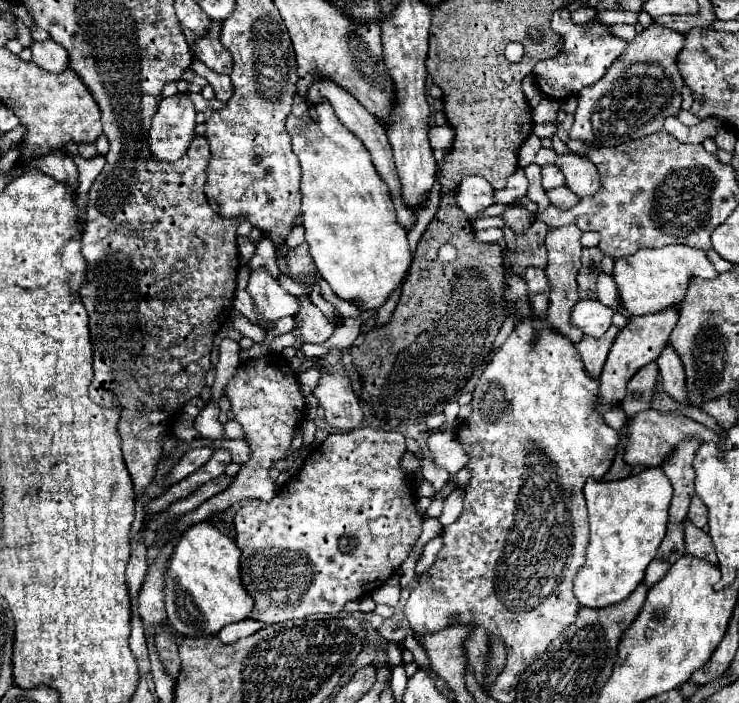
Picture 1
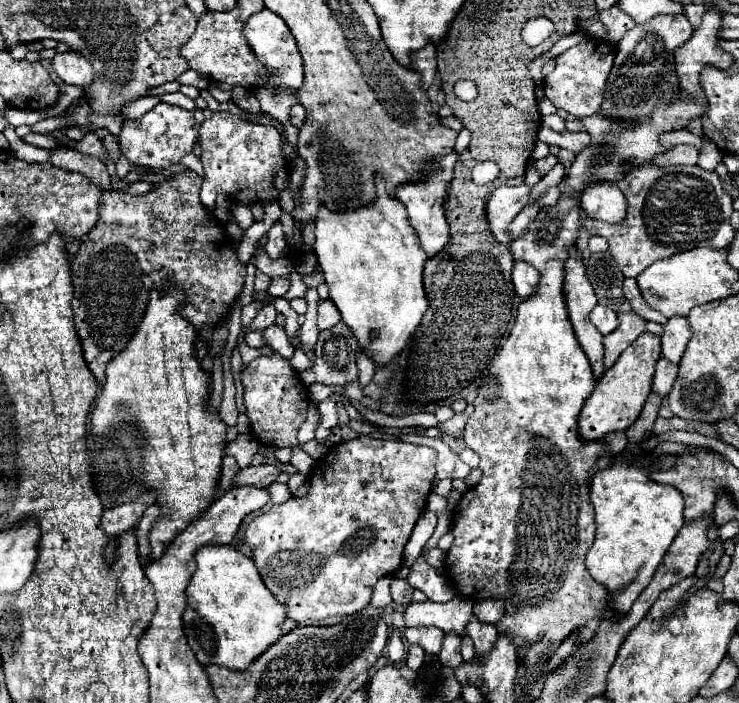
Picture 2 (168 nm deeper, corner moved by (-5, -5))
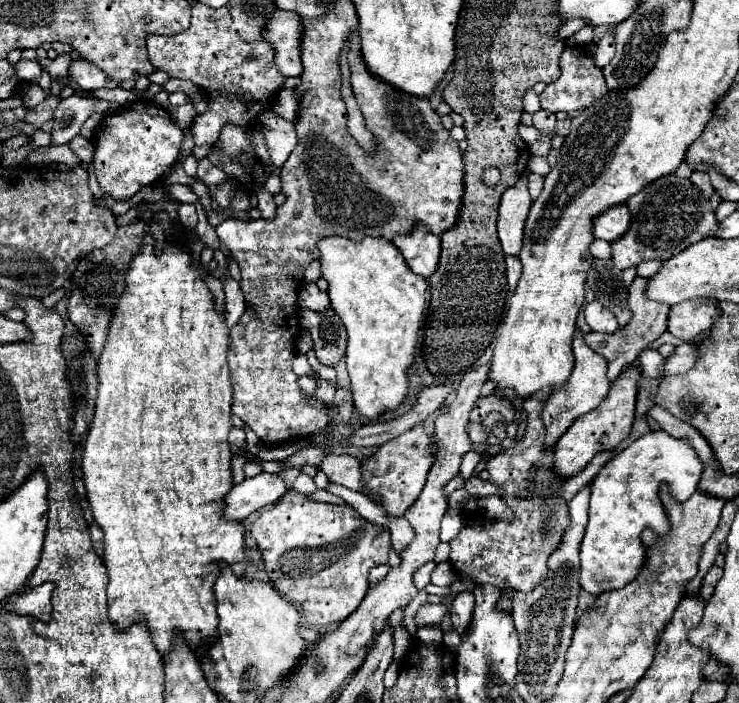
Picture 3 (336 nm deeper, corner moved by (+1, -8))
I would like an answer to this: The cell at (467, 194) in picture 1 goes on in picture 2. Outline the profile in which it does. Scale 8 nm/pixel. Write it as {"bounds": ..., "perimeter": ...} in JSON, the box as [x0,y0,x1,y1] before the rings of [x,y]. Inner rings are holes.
{"bounds":[487,184,531,244],"perimeter":[[[527,184],[521,186],[501,186],[497,188],[487,202],[487,220],[493,236],[501,244],[509,244],[513,238],[509,236],[509,224],[529,202],[531,188]]]}

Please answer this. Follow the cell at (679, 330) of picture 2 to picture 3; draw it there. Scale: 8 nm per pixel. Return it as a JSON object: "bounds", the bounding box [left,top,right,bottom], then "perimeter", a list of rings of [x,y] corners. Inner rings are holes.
{"bounds":[667,301,719,343],"perimeter":[[[683,301],[681,305],[671,307],[667,331],[683,343],[691,343],[695,337],[707,331],[717,317],[719,305],[715,301]]]}

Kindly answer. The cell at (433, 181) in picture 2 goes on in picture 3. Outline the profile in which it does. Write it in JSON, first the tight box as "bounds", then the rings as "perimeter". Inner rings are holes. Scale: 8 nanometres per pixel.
{"bounds":[393,221,441,277],"perimeter":[[[419,221],[417,225],[413,225],[413,229],[409,233],[397,235],[393,239],[393,243],[401,249],[405,261],[409,263],[413,273],[417,273],[421,277],[429,277],[435,273],[437,261],[439,261],[441,239],[439,239],[439,235],[431,233],[427,229],[427,225],[423,225]]]}

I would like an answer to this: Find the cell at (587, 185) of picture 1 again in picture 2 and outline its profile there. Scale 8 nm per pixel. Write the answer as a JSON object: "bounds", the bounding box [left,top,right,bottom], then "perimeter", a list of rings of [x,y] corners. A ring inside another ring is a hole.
{"bounds":[581,184,627,224],"perimeter":[[[591,184],[581,196],[581,208],[591,220],[619,224],[627,214],[627,200],[615,184]]]}

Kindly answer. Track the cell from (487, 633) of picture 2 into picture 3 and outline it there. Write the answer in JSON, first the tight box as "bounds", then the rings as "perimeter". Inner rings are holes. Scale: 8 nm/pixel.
{"bounds":[451,591,475,635],"perimeter":[[[463,591],[455,597],[455,601],[451,603],[451,621],[453,621],[453,629],[459,635],[465,635],[469,629],[469,623],[473,619],[473,611],[475,611],[475,599],[471,591]]]}

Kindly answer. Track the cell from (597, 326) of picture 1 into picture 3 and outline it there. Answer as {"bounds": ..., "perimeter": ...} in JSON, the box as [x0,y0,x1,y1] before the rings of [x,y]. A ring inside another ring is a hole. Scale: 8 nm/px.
{"bounds":[585,301,619,335],"perimeter":[[[591,301],[585,307],[585,321],[591,327],[591,331],[599,331],[599,333],[607,333],[607,335],[617,331],[617,327],[619,327],[615,315],[607,307],[603,307],[599,301]]]}

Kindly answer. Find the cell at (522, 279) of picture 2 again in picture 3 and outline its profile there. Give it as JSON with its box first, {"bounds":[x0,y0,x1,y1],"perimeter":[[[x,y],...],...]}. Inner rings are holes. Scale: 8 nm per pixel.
{"bounds":[505,257,521,289],"perimeter":[[[505,257],[505,263],[507,263],[507,283],[511,289],[517,287],[517,281],[521,277],[521,261],[519,257]]]}

